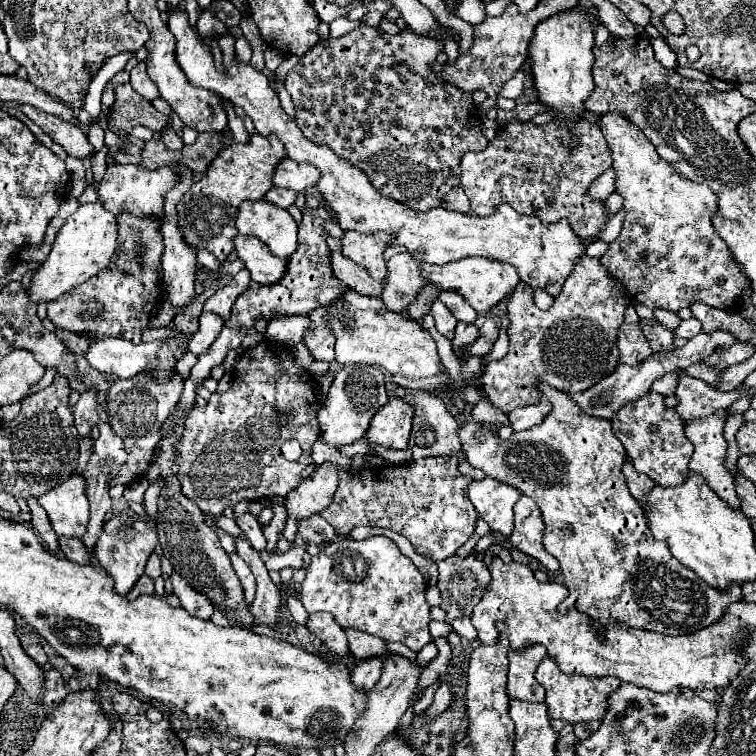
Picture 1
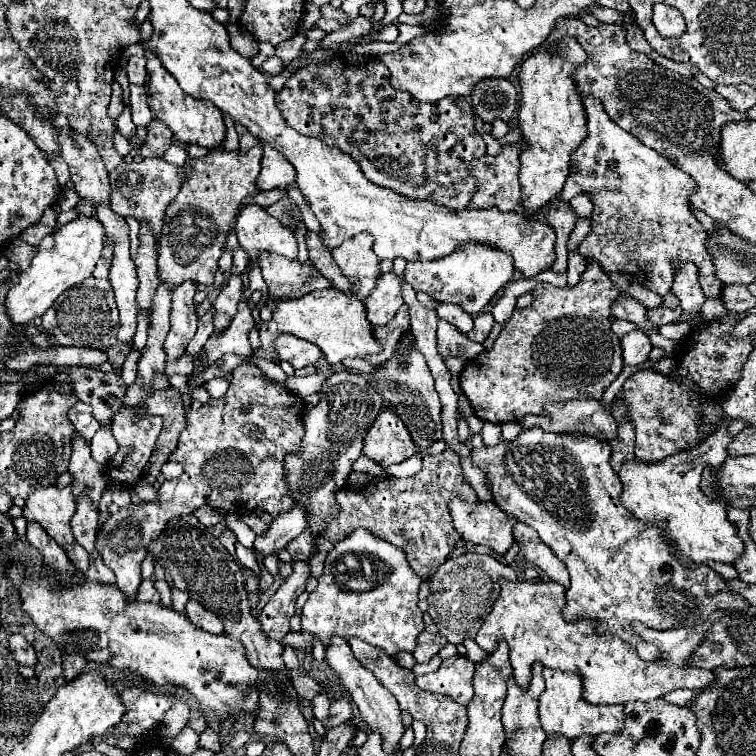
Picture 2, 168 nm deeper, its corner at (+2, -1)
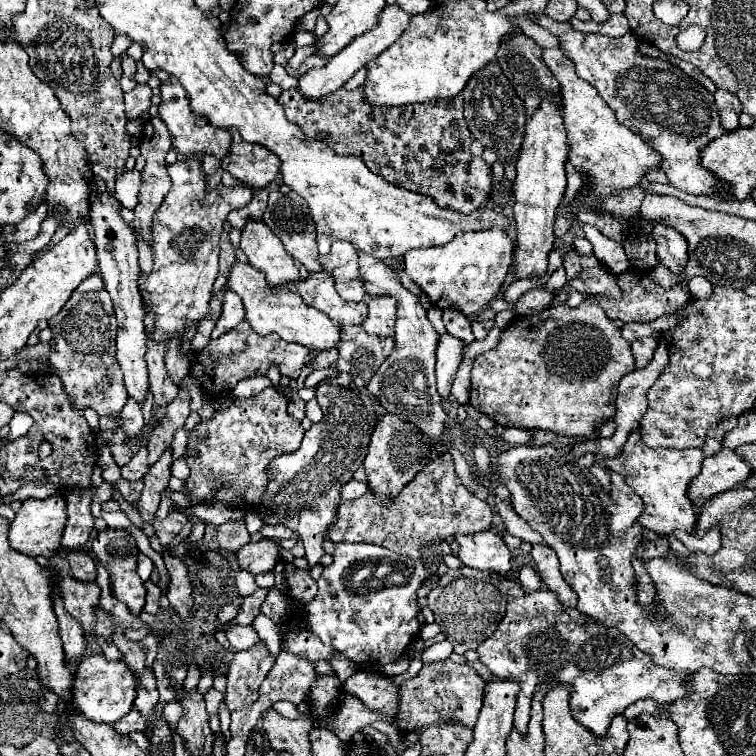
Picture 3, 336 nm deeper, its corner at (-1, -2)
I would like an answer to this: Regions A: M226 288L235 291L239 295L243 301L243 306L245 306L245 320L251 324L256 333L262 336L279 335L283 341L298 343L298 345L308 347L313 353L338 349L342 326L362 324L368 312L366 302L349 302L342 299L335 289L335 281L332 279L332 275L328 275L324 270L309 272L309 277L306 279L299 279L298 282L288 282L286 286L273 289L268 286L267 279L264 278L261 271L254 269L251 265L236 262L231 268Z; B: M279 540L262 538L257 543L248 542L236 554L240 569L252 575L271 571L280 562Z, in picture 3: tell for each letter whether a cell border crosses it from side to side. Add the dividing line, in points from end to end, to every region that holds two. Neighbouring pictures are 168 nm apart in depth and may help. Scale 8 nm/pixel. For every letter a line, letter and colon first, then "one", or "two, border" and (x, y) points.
A: two, border (286, 287), (296, 292), (308, 305), (314, 306), (328, 314), (341, 326)
B: one

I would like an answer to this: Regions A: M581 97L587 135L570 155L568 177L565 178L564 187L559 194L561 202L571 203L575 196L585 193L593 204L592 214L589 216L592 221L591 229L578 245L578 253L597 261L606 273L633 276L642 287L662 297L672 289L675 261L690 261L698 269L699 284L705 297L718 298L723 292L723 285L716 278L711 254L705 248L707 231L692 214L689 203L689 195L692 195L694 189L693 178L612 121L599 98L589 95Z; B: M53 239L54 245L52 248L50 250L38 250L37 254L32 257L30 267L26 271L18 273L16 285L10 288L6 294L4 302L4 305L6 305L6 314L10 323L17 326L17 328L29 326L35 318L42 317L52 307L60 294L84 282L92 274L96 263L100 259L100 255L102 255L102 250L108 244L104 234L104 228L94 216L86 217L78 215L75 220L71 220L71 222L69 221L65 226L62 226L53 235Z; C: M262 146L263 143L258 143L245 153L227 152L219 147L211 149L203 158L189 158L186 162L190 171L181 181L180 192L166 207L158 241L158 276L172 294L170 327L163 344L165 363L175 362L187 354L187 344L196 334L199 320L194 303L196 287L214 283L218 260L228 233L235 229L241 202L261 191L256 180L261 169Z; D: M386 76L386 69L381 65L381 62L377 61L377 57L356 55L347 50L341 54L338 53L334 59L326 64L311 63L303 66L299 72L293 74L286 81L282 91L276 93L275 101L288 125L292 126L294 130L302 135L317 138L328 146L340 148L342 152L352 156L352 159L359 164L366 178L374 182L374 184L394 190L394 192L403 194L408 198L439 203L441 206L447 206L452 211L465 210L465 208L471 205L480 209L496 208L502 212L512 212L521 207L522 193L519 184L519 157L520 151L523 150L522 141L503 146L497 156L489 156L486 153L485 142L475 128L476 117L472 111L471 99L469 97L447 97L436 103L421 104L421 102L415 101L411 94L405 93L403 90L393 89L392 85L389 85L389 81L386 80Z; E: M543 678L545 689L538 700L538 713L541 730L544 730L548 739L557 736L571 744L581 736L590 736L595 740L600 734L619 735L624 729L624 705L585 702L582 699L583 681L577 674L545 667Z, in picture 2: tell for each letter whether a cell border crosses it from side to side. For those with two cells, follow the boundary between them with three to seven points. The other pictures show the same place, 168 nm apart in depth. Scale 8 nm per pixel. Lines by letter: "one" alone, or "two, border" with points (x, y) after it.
A: one
B: one
C: two, border (196, 285), (186, 280), (171, 291)
D: two, border (486, 154), (470, 165), (471, 175), (475, 180), (475, 191), (470, 201), (471, 204)
E: one

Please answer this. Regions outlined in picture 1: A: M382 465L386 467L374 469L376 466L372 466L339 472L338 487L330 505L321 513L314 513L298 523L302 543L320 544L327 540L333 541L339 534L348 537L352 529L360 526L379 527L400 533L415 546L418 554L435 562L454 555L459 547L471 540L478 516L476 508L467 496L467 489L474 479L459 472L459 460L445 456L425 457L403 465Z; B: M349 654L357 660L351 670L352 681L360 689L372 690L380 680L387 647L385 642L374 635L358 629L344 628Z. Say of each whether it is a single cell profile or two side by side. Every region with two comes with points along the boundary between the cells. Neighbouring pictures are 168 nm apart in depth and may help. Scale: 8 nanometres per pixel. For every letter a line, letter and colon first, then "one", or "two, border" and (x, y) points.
A: two, border (320, 513), (329, 524), (338, 534)
B: two, border (385, 655), (367, 656), (357, 660)

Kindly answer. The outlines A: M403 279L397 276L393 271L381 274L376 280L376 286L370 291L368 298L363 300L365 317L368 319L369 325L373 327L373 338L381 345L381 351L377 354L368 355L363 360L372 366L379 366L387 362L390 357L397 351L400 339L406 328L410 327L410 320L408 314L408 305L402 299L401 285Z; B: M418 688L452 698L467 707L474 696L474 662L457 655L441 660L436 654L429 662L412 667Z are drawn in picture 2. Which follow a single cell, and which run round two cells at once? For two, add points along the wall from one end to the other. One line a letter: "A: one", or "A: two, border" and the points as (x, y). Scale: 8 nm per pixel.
A: two, border (405, 303), (383, 326), (373, 327)
B: two, border (442, 660), (433, 671), (415, 675)

